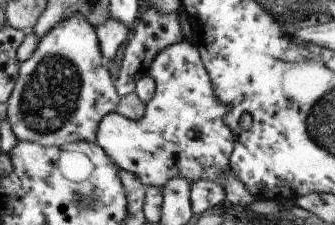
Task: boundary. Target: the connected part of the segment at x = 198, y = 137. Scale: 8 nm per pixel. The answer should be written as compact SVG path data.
M186 38L166 46L152 60L149 74L156 82L156 91L153 98L146 102L145 114L139 120L131 120L113 111L100 122L96 132L96 143L105 151L109 162L122 171L133 173L145 188L155 187L163 190L170 178L175 177L185 177L190 183L200 180L220 181L227 205L249 207L257 198L254 198L247 186L233 176L230 156L236 143L236 134L223 122L226 106L215 98L209 73L206 72L197 46Z

